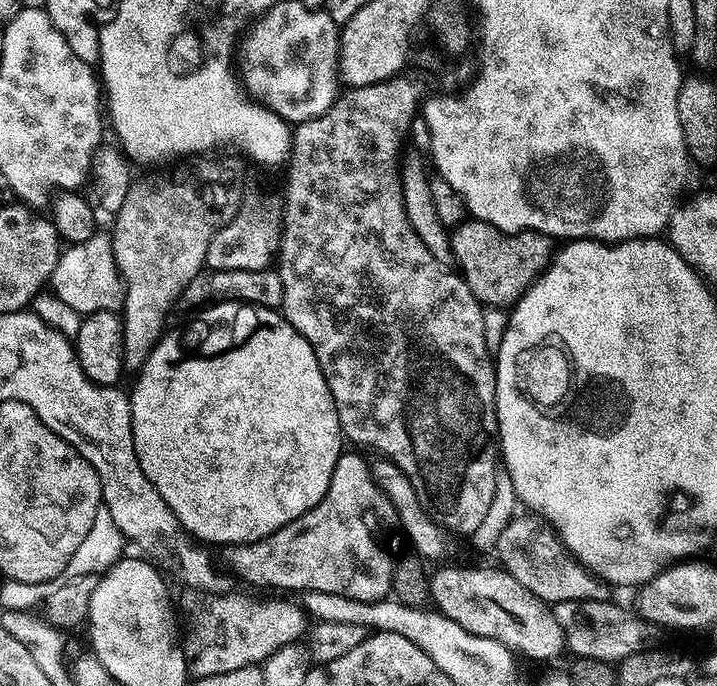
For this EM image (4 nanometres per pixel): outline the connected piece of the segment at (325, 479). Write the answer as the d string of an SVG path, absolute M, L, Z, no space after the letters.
M216 302L205 307L203 312L201 320L192 320L173 332L165 331L156 341L144 365L138 369L137 376L140 377L136 385L130 388L134 450L138 454L138 462L142 462L146 478L150 478L158 494L162 494L185 533L219 546L249 544L274 534L274 530L282 530L282 526L294 522L294 518L302 518L302 514L314 510L314 506L322 502L330 486L330 478L334 478L334 466L338 466L338 458L345 451L346 437L340 429L340 409L336 407L336 399L328 389L328 380L320 369L312 343L298 334L298 330L294 330L294 326L290 326L290 322L277 309L263 308L257 304Z

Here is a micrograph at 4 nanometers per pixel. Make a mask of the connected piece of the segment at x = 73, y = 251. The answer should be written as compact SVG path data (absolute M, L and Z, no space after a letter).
M93 231L86 242L68 244L61 251L60 260L54 266L50 281L51 291L62 298L68 306L74 306L76 312L87 314L90 312L116 312L123 309L126 295L126 281L121 273L120 266L116 262L116 255L113 252L113 240L107 231Z

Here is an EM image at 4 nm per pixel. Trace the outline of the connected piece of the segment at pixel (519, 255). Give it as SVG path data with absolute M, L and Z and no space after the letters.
M475 218L465 220L450 236L450 250L454 258L456 256L460 262L459 271L472 293L484 306L512 306L517 300L521 300L528 288L536 283L536 280L552 263L554 257L552 244L554 244L553 237L541 232L503 232L495 228L493 224L487 224L486 221Z

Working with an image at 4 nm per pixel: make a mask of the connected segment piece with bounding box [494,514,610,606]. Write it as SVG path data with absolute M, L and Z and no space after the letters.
M517 514L509 522L495 546L495 555L500 555L499 563L503 571L509 572L522 586L543 600L549 606L559 606L590 600L607 601L610 591L607 583L593 576L568 547L560 540L555 528L542 516Z

